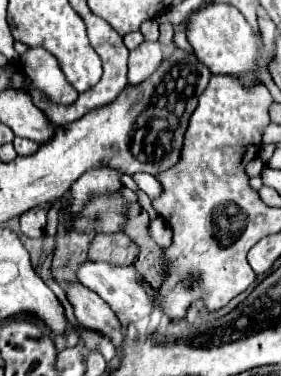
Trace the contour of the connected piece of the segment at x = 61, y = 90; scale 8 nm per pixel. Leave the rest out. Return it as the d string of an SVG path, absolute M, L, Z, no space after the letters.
M44 47L28 49L20 55L22 67L26 75L32 79L32 83L42 89L50 101L70 105L78 97L78 91L66 83L66 77L62 75L62 69L58 67L58 59L50 55Z

